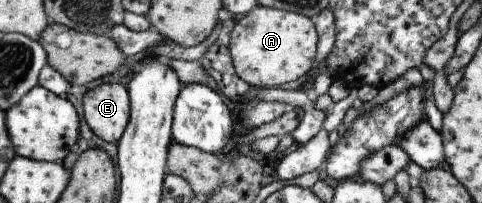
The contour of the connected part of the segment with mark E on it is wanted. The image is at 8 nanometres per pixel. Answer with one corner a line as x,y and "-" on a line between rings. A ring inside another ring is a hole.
101,83
88,90
81,98
84,117
88,128
103,141
116,143
125,129
129,117
129,96
127,90
119,83

